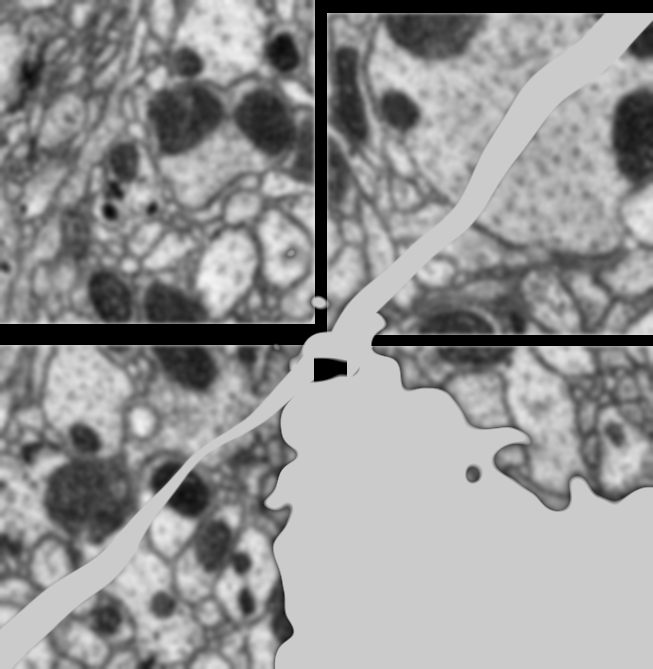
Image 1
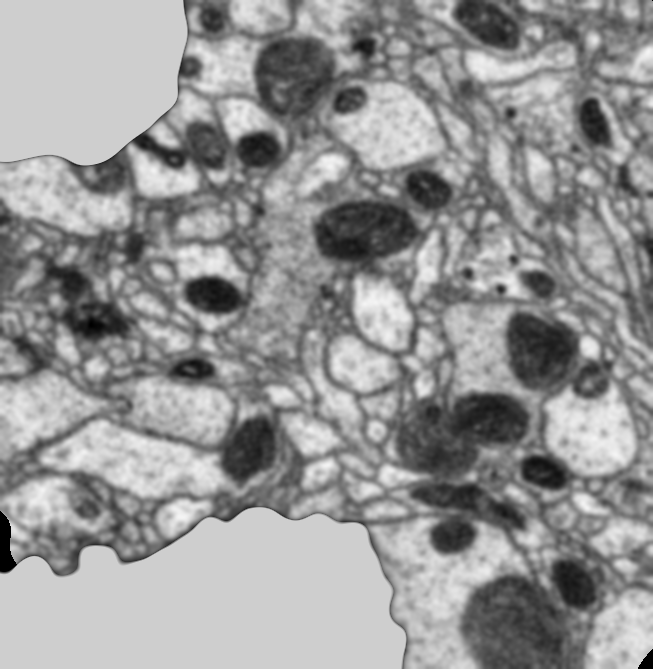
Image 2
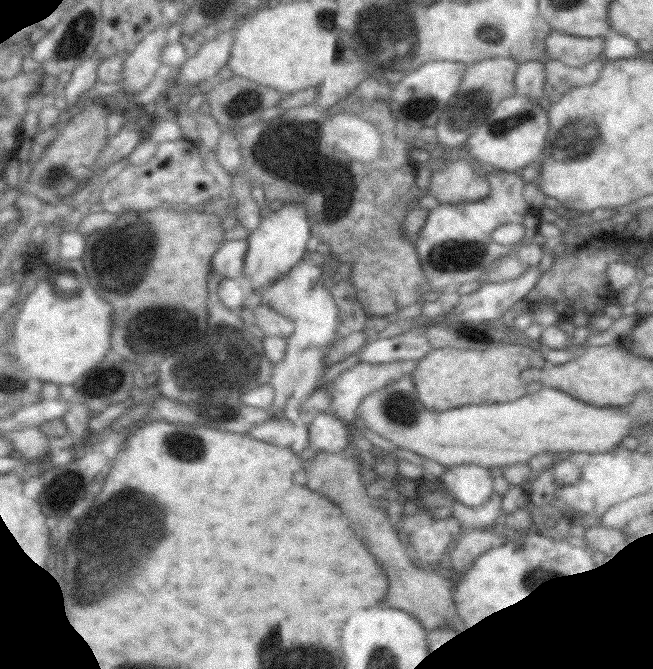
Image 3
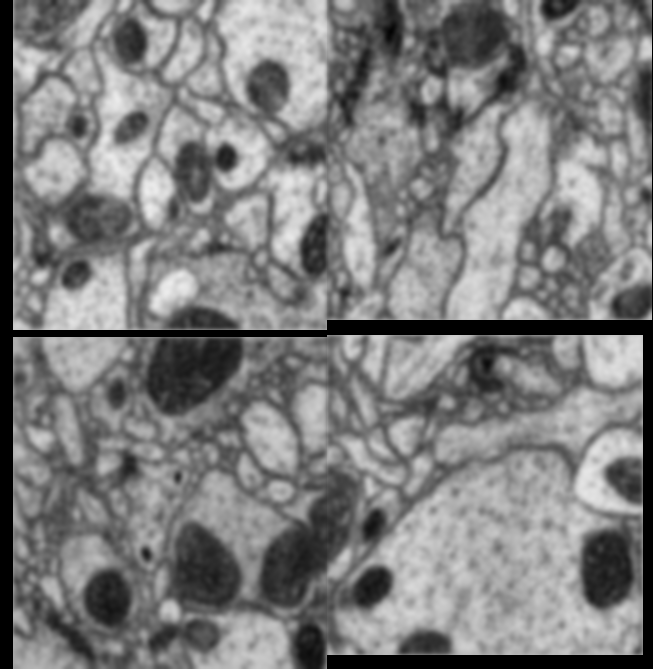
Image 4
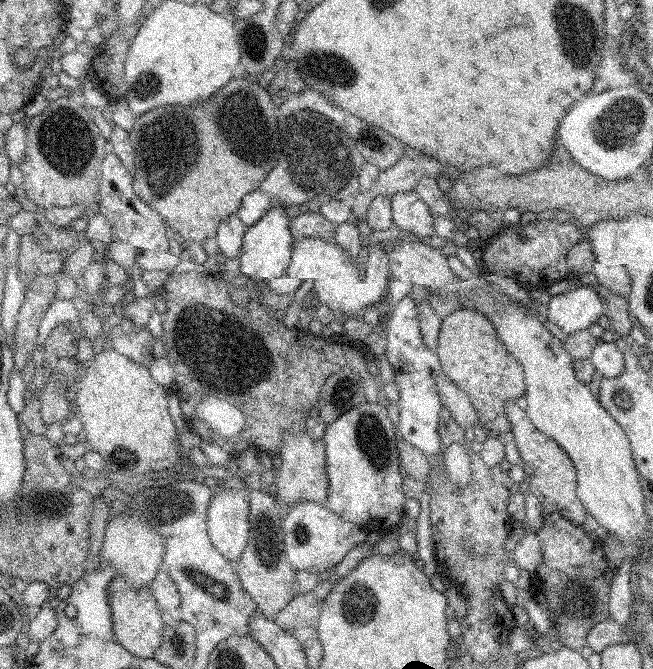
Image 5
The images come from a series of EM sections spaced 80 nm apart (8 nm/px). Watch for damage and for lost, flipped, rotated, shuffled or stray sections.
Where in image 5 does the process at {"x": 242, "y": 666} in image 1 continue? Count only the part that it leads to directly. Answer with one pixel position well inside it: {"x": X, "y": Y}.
{"x": 300, "y": 619}

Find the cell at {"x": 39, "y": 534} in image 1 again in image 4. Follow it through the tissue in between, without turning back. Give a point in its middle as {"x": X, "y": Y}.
{"x": 130, "y": 108}

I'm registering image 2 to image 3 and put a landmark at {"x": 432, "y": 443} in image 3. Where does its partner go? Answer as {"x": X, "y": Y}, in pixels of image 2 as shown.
{"x": 212, "y": 482}

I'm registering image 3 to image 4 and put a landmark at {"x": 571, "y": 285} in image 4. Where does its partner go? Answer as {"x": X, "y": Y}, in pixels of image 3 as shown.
{"x": 527, "y": 518}

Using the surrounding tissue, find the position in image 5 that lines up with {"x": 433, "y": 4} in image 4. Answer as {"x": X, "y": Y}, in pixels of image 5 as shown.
{"x": 543, "y": 633}

